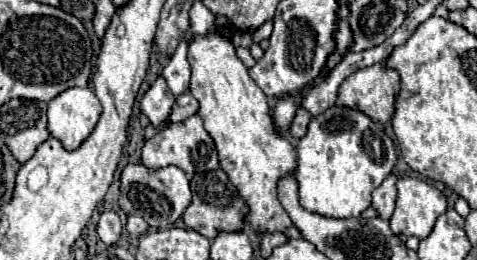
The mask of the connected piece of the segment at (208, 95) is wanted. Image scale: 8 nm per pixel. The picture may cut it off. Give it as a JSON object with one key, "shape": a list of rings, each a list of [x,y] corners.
{"shape":[[[214,30],[196,34],[188,46],[188,62],[192,66],[190,94],[200,104],[198,114],[216,144],[220,168],[250,206],[250,228],[258,232],[282,232],[292,226],[292,222],[276,198],[276,182],[284,174],[296,170],[296,148],[274,130],[268,114],[270,104],[248,76],[248,68],[236,56],[230,38]]]}

